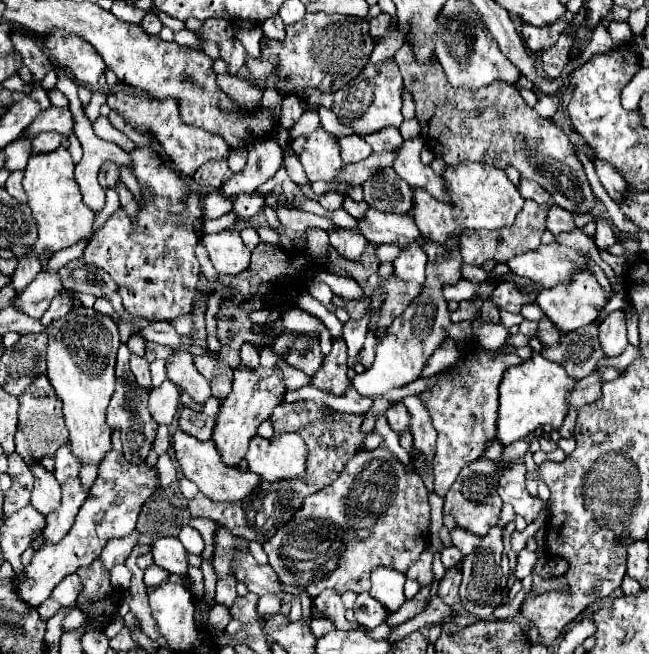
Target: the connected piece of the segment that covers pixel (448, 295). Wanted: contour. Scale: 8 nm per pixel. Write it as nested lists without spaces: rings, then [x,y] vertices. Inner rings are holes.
[[[460,279],[455,285],[445,285],[442,288],[442,293],[447,302],[456,301],[460,303],[464,300],[473,300],[473,296],[483,296],[487,300],[487,296],[491,294],[493,288],[495,288],[495,282],[475,286],[472,282]]]

